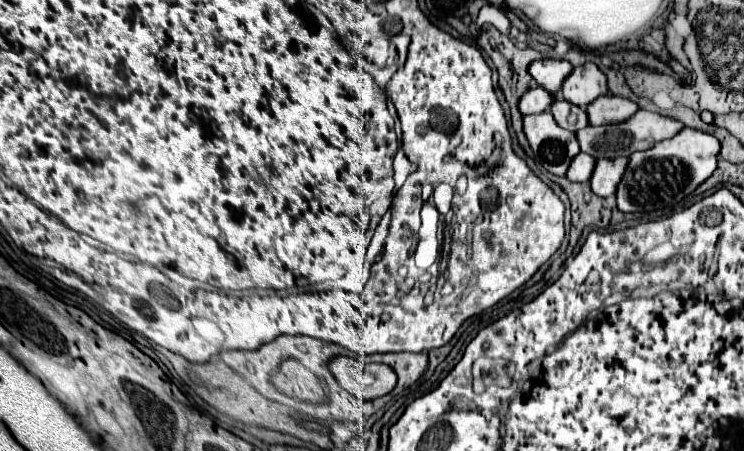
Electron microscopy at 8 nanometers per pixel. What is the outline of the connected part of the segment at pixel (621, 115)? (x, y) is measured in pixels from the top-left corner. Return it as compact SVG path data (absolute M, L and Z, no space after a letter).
M604 95L588 105L590 125L610 125L616 121L626 121L638 111L638 105L624 97Z

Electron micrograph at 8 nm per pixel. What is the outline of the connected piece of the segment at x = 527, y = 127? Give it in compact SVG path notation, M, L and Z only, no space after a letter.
M550 111L524 117L524 133L530 141L534 157L554 175L566 175L572 159L580 153L576 133L562 129Z

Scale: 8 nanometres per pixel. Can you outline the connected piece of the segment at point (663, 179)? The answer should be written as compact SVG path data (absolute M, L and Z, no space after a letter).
M684 127L672 139L656 143L648 151L630 155L630 163L618 185L616 205L620 211L656 211L676 205L682 197L690 195L700 183L704 183L718 167L720 141L704 131Z

